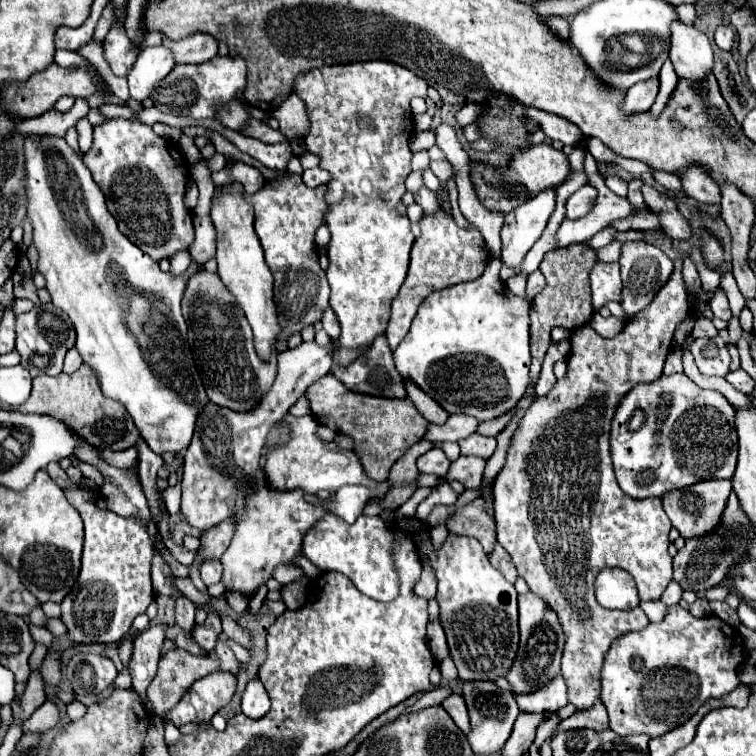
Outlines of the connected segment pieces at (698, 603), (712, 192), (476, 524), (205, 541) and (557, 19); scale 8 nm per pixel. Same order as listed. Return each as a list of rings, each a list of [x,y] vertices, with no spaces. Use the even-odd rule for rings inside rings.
[[[697,598],[691,606],[689,606],[689,612],[693,614],[693,616],[711,616],[713,612],[711,612],[711,608],[709,608],[709,600],[705,600],[705,598]]]
[[[691,166],[685,170],[685,174],[681,176],[685,194],[703,202],[703,204],[719,204],[721,202],[721,194],[719,194],[719,184],[711,180],[711,176],[707,176],[705,170],[701,170],[701,166]]]
[[[477,498],[473,500],[471,504],[459,508],[453,512],[451,518],[447,518],[447,530],[453,532],[453,534],[465,534],[465,536],[471,536],[471,538],[477,538],[481,542],[481,546],[485,548],[487,556],[491,554],[491,550],[495,548],[495,518],[487,512],[485,508],[485,498]]]
[[[223,522],[223,526],[213,526],[205,534],[201,534],[201,558],[219,558],[227,550],[227,542],[231,542],[231,536],[235,534],[235,526],[231,522]]]
[[[551,16],[549,20],[545,20],[547,26],[551,26],[553,32],[557,32],[561,38],[569,38],[569,22],[561,16]]]

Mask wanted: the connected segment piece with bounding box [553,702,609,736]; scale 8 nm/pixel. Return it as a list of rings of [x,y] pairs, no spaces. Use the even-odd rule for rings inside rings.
[[[597,702],[593,708],[589,710],[581,710],[581,712],[575,712],[573,716],[565,718],[559,722],[557,730],[553,732],[559,734],[559,732],[567,732],[567,730],[575,730],[575,728],[591,728],[591,730],[609,730],[609,718],[607,718],[607,710],[601,702]]]

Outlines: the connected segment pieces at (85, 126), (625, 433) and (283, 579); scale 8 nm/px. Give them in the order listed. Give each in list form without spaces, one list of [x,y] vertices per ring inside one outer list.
[[[81,118],[81,120],[75,124],[75,130],[77,130],[77,134],[79,134],[79,148],[81,148],[81,152],[85,154],[85,152],[91,148],[93,126],[89,124],[87,118]]]
[[[685,374],[661,376],[653,384],[639,384],[635,390],[631,390],[631,394],[623,398],[611,422],[611,460],[621,490],[631,498],[661,498],[667,490],[683,488],[701,480],[733,478],[737,466],[735,408],[723,394],[699,388]]]
[[[281,564],[281,566],[277,566],[273,570],[273,578],[279,584],[289,584],[289,582],[295,582],[295,580],[303,578],[303,570],[297,568],[297,566],[285,566],[285,564]]]

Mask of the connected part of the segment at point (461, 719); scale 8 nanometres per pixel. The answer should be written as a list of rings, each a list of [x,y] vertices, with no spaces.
[[[451,694],[449,698],[445,698],[441,702],[441,706],[449,712],[453,722],[467,734],[469,732],[469,716],[467,716],[467,706],[463,702],[463,696],[461,694]]]

